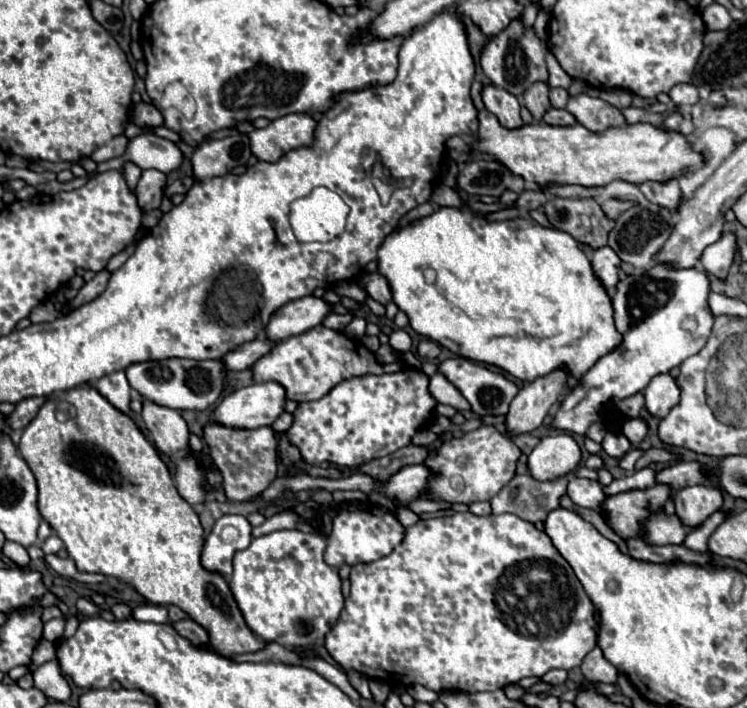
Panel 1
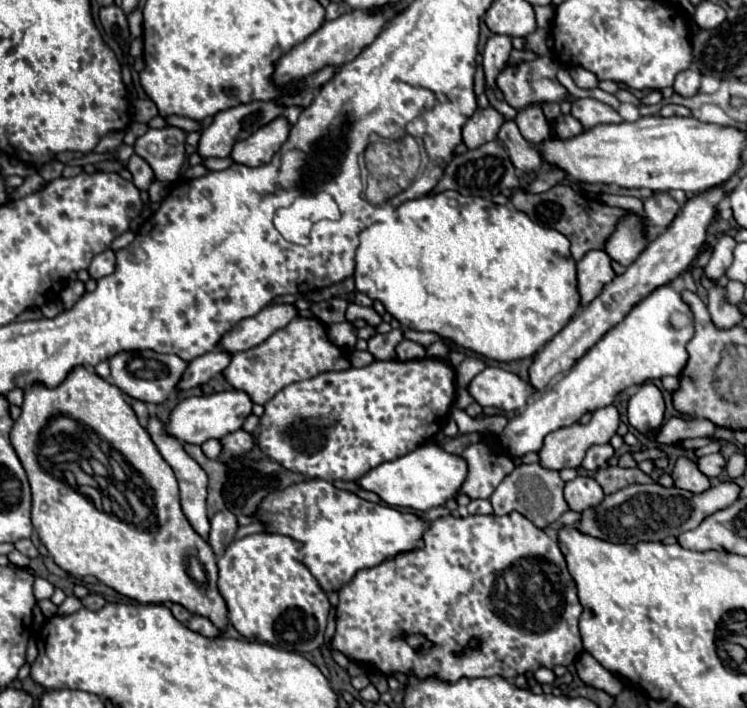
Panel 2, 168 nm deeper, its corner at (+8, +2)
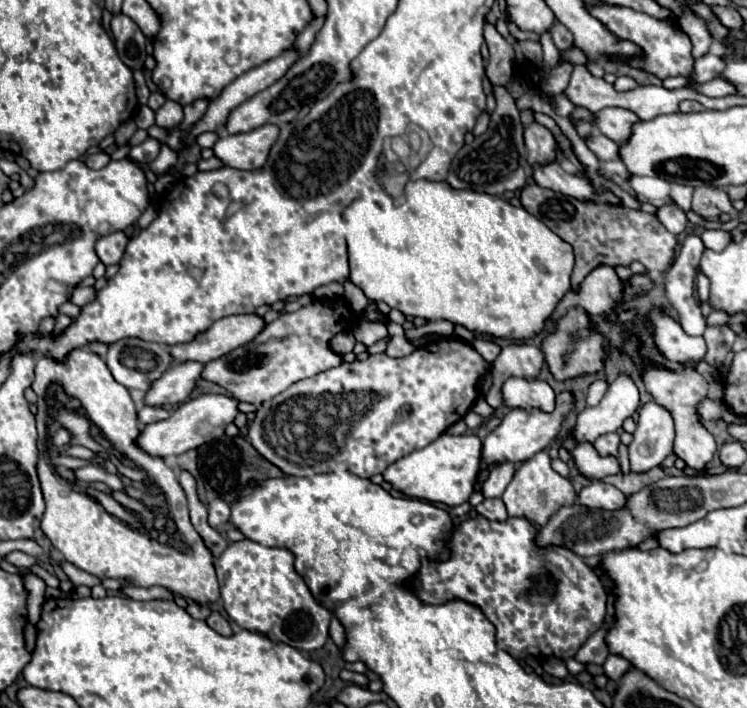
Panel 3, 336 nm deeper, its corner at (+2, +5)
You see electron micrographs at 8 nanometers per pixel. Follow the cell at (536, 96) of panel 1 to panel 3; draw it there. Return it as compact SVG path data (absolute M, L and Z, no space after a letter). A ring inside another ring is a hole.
M531 124L529 128L525 128L525 146L527 146L527 162L529 166L537 166L537 164L549 164L549 162L555 162L557 154L555 154L555 148L557 148L557 142L553 138L553 134L543 128L541 124Z

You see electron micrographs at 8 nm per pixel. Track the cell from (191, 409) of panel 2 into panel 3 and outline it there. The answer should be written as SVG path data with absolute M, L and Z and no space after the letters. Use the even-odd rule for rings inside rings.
M201 394L183 406L179 406L171 418L147 424L141 434L137 436L137 446L147 452L149 456L157 458L167 458L167 456L179 456L187 450L199 448L201 444L221 438L225 434L225 426L235 420L237 416L237 400L229 396L219 396L219 394Z

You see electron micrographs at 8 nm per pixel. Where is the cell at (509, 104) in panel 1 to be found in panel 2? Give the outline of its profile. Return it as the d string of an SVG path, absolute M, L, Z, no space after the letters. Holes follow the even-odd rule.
M503 123L497 133L497 139L505 145L505 149L509 151L509 159L517 169L539 169L541 157L537 149L519 133L519 127L515 123Z

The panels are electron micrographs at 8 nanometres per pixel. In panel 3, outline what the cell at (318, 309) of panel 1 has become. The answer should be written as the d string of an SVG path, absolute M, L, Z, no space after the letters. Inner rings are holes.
M255 314L225 316L217 320L211 328L197 334L189 344L171 346L171 356L177 362L201 362L207 364L225 356L227 352L247 344L265 328L263 318Z

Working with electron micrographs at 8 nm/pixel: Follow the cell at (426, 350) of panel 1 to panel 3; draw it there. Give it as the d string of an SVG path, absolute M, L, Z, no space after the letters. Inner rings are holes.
M389 324L389 344L387 344L387 350L385 354L391 356L391 358L399 358L399 356L409 356L415 348L405 340L405 332L401 326L395 326L395 324Z

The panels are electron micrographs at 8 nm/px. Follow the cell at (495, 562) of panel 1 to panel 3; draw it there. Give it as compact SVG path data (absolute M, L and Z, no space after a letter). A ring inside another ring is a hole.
M483 516L469 518L455 528L453 538L449 540L449 550L451 558L447 562L431 562L423 558L423 566L411 586L427 604L443 604L459 598L479 606L487 620L497 628L497 646L517 660L525 656L555 656L567 660L603 624L607 606L603 582L583 558L567 548L539 548L535 544L535 528L525 518L509 518L505 522L491 522ZM553 554L559 554L563 562L553 562Z

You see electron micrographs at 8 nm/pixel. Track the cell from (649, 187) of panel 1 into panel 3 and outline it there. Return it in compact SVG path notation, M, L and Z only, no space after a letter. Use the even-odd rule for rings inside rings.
M669 204L659 208L657 218L661 220L661 224L671 232L671 234L681 234L687 226L687 216L685 212L677 206L677 204Z

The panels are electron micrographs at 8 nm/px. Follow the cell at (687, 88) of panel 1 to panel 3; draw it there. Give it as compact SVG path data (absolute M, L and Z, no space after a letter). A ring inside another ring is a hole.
M705 54L699 60L695 60L695 82L703 84L709 82L717 76L721 76L721 72L725 70L725 60L721 56L713 56L713 54Z

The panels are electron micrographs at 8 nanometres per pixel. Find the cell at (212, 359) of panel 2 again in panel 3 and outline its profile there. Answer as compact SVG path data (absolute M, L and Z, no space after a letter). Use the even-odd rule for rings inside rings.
M175 362L169 366L169 372L155 380L145 392L143 402L147 406L163 406L163 404L177 404L185 402L195 386L195 380L201 376L203 364L199 362Z

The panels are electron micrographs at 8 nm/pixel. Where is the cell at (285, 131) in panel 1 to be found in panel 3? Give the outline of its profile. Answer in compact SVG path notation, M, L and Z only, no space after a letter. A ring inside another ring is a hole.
M265 124L251 132L229 134L219 138L213 146L213 152L225 166L237 170L255 170L265 164L277 136L279 128L273 124Z

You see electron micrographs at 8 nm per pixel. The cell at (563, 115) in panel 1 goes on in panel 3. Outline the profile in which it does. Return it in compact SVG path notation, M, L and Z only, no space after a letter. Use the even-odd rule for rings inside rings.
M599 134L599 136L589 136L587 140L587 146L593 150L593 154L599 158L599 160L621 160L621 156L617 156L619 152L619 144L609 140L607 136Z

